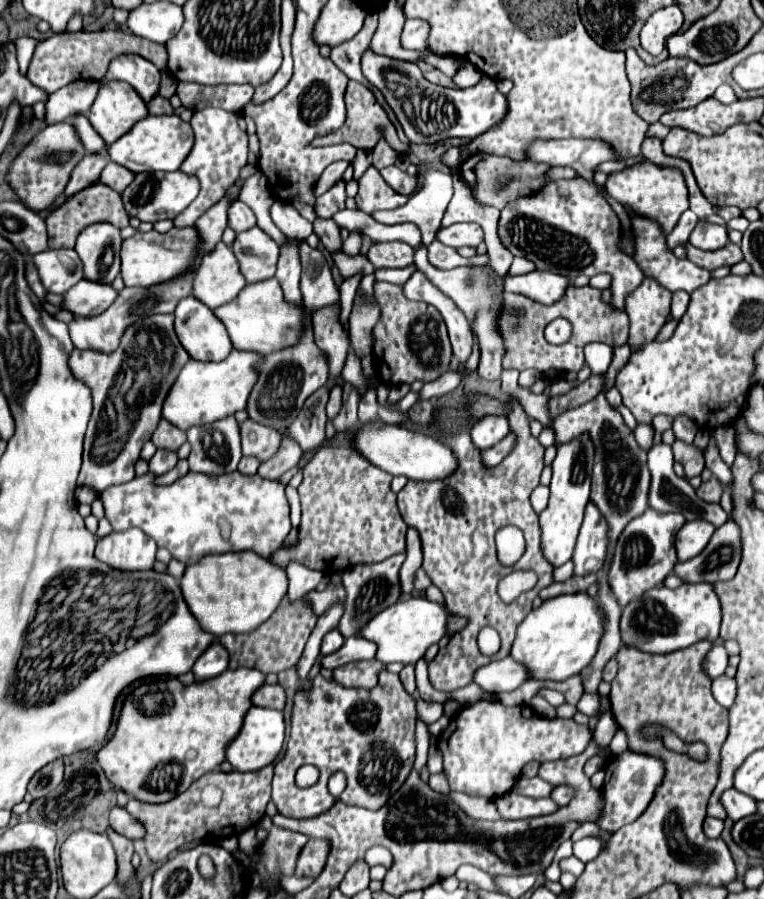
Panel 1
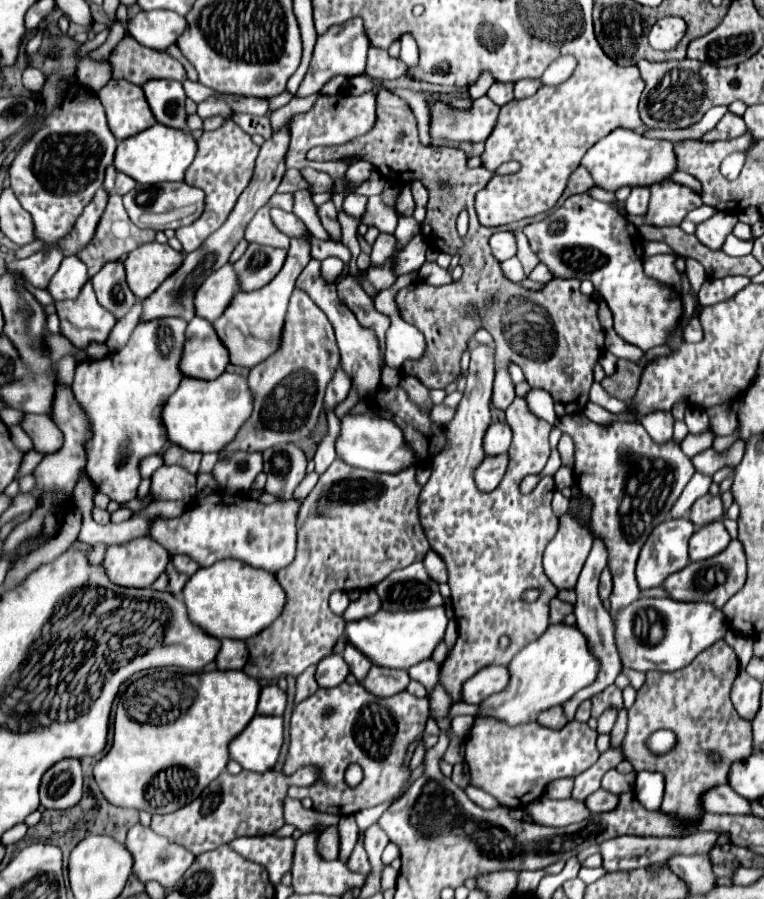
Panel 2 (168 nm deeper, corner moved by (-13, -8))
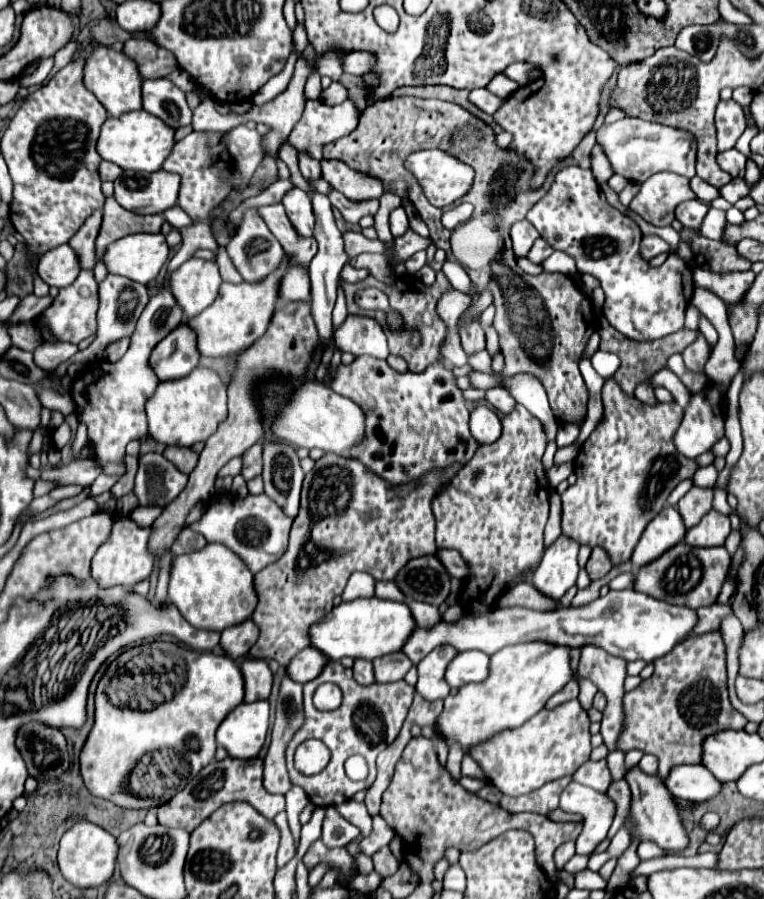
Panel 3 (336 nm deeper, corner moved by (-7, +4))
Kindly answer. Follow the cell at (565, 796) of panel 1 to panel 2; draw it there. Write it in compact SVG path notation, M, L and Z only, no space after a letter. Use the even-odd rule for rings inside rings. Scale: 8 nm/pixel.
M598 790L594 794L590 794L586 798L586 806L590 808L590 812L612 812L616 808L616 800L618 796L608 792L608 790Z

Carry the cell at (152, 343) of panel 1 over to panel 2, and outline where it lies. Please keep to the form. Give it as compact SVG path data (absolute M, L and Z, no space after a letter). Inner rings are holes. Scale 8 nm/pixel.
M180 318L138 324L130 342L120 352L112 352L102 360L86 360L76 366L72 392L92 422L92 436L88 438L88 444L84 444L88 452L86 470L94 480L94 486L120 504L136 498L140 460L162 452L168 442L162 426L162 406L182 380L178 362L182 356L186 324L188 322Z

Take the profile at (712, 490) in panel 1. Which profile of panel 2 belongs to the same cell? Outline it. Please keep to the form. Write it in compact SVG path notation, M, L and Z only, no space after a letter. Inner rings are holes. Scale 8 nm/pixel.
M706 494L702 498L698 498L694 502L694 506L690 508L690 522L700 528L700 526L706 526L710 522L716 522L716 520L722 520L722 514L724 514L724 508L722 508L722 500L720 496L712 496L712 494Z

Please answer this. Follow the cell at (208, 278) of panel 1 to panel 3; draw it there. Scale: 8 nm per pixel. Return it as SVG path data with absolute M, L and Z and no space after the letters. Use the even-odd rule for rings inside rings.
M190 258L170 274L170 290L184 310L186 320L206 310L220 290L222 278L214 260Z

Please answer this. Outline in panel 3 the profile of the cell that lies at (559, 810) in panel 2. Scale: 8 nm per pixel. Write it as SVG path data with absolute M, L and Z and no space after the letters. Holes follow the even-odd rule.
M570 782L560 796L560 808L564 812L582 814L584 830L576 839L576 853L592 854L596 844L608 834L614 818L614 802L602 792L596 792L578 782Z

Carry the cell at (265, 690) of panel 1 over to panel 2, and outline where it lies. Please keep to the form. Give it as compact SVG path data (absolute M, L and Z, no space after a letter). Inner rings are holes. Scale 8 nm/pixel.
M276 684L264 686L258 700L258 714L282 716L284 708L286 708L286 694Z

